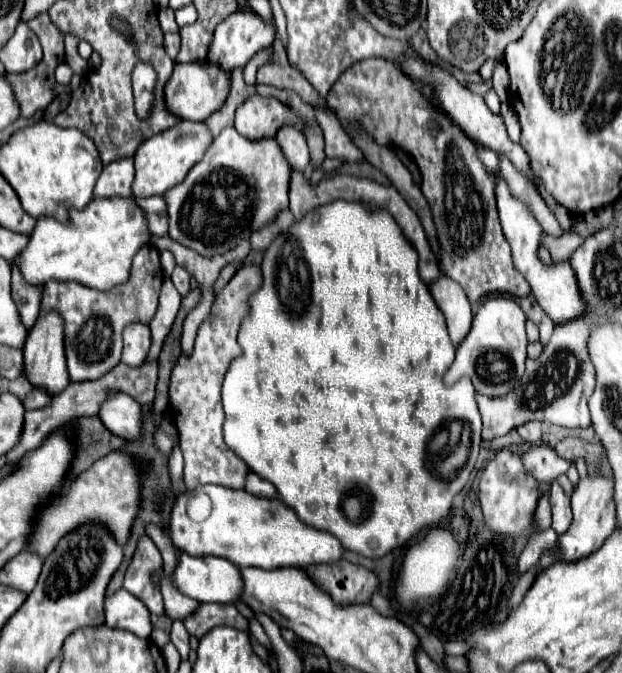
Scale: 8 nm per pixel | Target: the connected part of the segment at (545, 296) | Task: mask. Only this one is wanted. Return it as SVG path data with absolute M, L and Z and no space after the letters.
M499 176L499 186L497 186L497 206L499 206L499 216L501 216L501 226L503 226L505 238L511 244L511 250L513 250L515 266L525 276L525 280L529 282L531 294L537 298L541 308L555 322L565 322L565 320L581 316L583 314L583 300L581 300L581 294L579 294L579 288L577 288L573 268L569 266L569 262L555 262L553 266L545 266L537 258L537 246L539 246L543 230L537 224L537 220L533 218L533 214L527 210L527 206L521 204L519 200L511 198L509 188L507 188L507 184L501 176Z

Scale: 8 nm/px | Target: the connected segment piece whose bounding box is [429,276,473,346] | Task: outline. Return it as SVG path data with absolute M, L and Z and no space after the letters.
M441 276L429 288L431 288L433 300L437 302L439 310L447 318L451 342L455 346L459 346L465 340L467 332L471 330L471 322L473 322L471 304L469 304L463 288L457 282L453 282L453 278L449 278L449 276Z

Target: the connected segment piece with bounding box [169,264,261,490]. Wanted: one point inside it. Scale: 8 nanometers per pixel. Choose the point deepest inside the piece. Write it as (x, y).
(195, 391)

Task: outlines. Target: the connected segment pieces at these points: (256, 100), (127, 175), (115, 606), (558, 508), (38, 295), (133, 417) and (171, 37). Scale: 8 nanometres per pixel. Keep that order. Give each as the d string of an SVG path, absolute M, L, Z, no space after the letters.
M261 94L247 98L235 112L235 128L245 138L275 136L283 124L297 124L301 128L299 118L295 118L287 106L275 98L265 98Z
M121 158L107 164L95 184L95 198L109 196L131 196L131 186L135 180L135 162L133 158Z
M117 590L113 596L105 598L105 622L111 628L131 630L143 638L149 638L153 628L147 606L127 590Z
M553 482L553 484L551 484L549 504L551 504L551 514L553 514L553 530L555 530L557 534L563 534L563 530L569 528L573 516L571 516L569 498L565 496L563 488L559 486L559 482Z
M11 266L13 268L13 298L15 298L15 304L19 306L19 314L23 318L23 324L27 328L31 328L31 322L35 322L37 314L39 314L39 304L41 304L41 298L43 298L43 286L33 286L29 282L25 282L21 270L17 266Z
M111 390L101 404L99 418L117 436L129 442L141 438L141 408L135 398L121 390Z
M165 34L165 50L167 54L175 60L177 54L179 54L179 46L181 46L181 40L179 40L179 34Z

